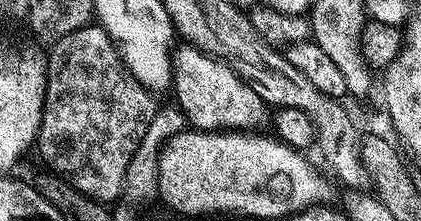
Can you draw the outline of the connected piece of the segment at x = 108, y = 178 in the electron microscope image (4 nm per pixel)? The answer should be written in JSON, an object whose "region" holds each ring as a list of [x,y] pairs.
{"region":[[[89,24],[78,28],[78,32],[62,36],[51,43],[49,50],[52,51],[46,54],[44,102],[35,145],[40,146],[40,154],[48,161],[49,171],[63,176],[89,198],[116,198],[120,190],[122,194],[125,189],[130,160],[138,152],[142,136],[146,136],[146,128],[150,128],[150,120],[154,120],[158,102],[152,99],[153,91],[131,74],[120,55],[119,45],[99,24]]]}

